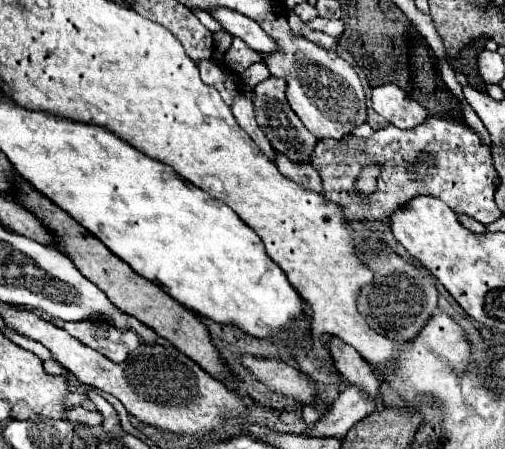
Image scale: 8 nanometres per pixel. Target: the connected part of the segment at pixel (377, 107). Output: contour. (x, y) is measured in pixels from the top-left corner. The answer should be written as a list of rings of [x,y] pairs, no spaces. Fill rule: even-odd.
[[[383,84],[373,88],[371,102],[373,110],[397,128],[413,128],[427,120],[427,110],[395,84]]]

